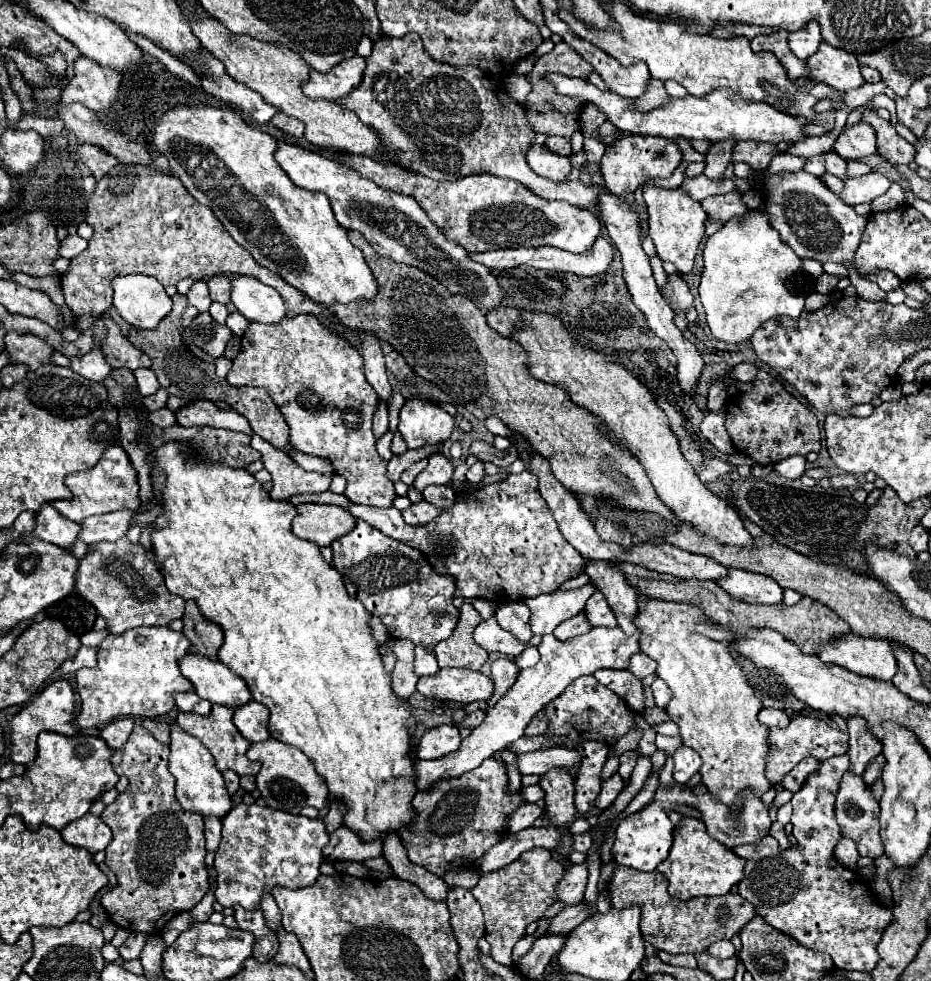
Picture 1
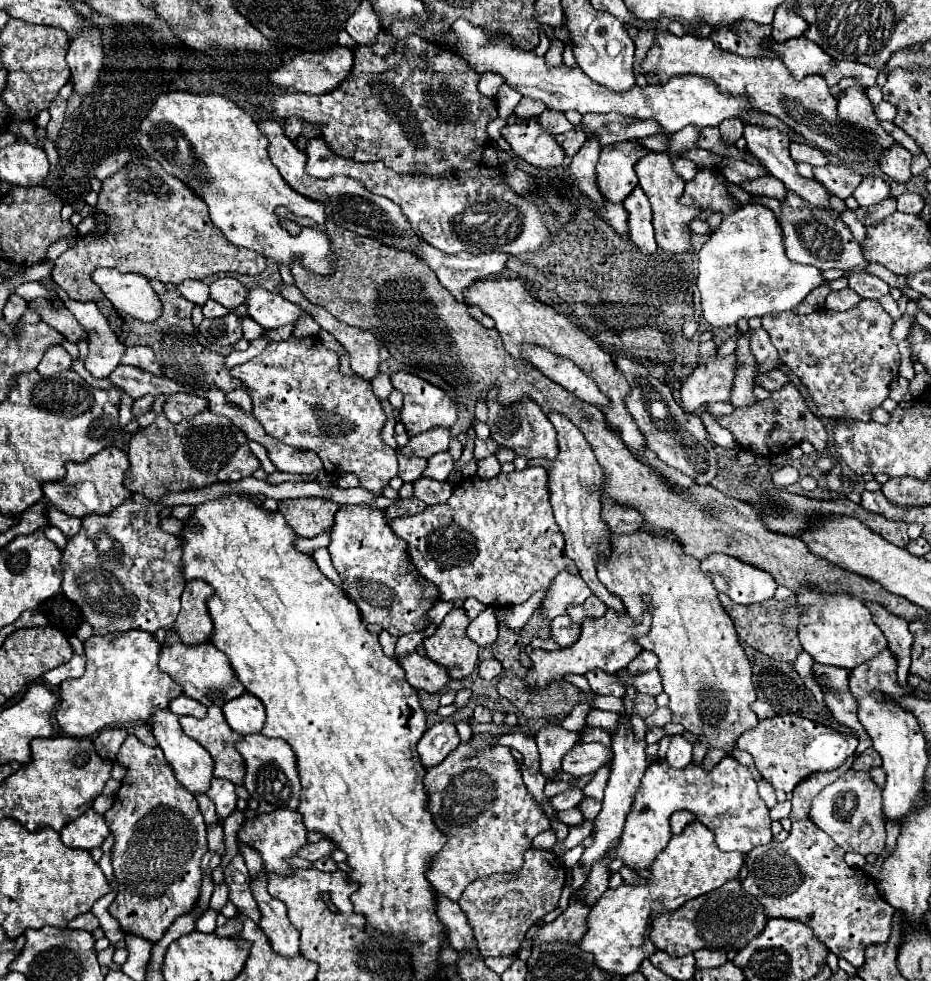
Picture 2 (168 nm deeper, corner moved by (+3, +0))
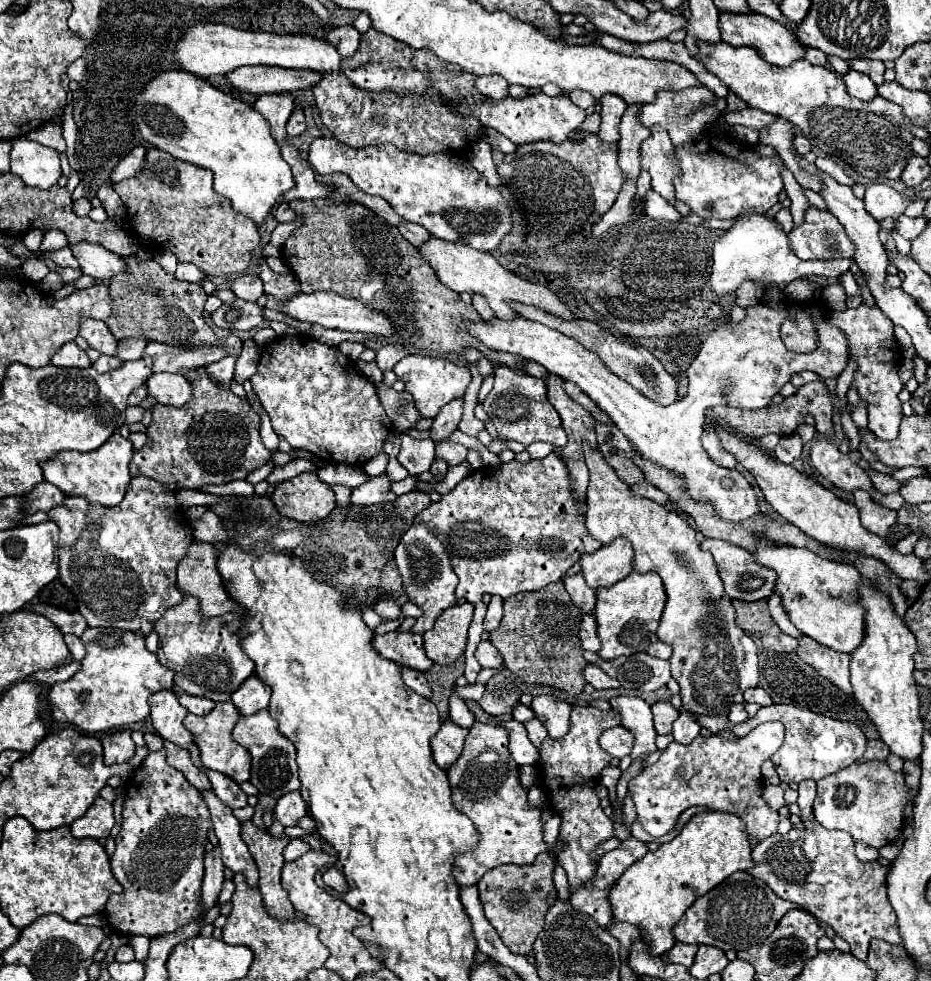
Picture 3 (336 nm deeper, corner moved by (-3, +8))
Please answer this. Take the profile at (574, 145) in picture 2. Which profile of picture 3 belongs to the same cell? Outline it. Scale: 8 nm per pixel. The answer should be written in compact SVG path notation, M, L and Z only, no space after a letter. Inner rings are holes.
M593 113L593 115L587 115L585 117L585 121L581 123L581 131L585 131L585 133L597 133L599 131L599 123L601 123L601 117L599 117L599 113Z

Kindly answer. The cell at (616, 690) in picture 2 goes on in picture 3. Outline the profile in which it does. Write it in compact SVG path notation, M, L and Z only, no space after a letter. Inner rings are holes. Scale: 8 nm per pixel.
M587 665L585 667L585 679L587 679L587 683L589 685L593 685L595 689L617 689L619 687L619 683L617 683L617 679L613 679L613 677L609 677L605 671L601 671L597 665Z

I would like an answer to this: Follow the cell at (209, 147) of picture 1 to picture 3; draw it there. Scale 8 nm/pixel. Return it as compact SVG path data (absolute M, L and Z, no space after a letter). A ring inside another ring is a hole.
M163 71L145 87L143 93L137 95L135 115L137 115L137 127L147 143L151 143L161 151L167 151L175 159L209 169L215 177L213 185L215 193L229 199L233 211L249 217L257 227L261 227L267 221L267 215L271 213L279 197L295 187L291 167L281 159L279 147L271 137L269 123L265 123L265 119L257 113L257 109L253 105L235 99L229 93L215 89L209 81L195 77L193 73Z

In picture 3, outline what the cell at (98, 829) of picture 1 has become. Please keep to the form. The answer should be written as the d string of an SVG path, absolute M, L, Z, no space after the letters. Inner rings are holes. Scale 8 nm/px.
M97 797L93 801L93 807L89 807L89 811L81 815L81 819L75 819L71 823L71 833L77 839L85 839L85 837L101 839L101 837L109 837L109 831L113 829L113 825L115 825L113 805Z

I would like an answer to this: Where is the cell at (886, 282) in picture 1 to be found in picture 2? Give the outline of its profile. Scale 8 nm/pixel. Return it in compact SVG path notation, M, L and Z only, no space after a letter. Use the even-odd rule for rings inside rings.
M787 193L787 199L781 203L779 225L783 229L783 245L785 253L791 261L825 269L843 269L863 265L867 267L859 243L853 239L849 227L841 219L831 219L827 211L819 211L819 207L811 207L805 199L795 193Z

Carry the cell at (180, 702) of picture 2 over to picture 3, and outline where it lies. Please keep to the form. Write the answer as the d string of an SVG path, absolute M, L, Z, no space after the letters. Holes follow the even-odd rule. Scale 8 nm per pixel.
M181 693L179 695L179 703L189 711L189 713L195 713L195 715L205 715L205 713L209 713L213 707L215 707L215 703L211 701L211 699L205 699L205 697L193 697L193 695L185 695L185 693Z

